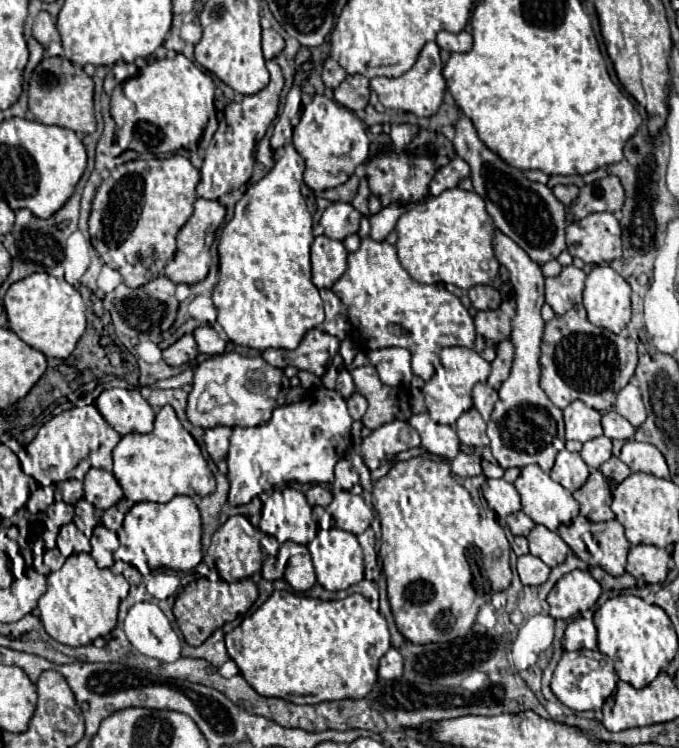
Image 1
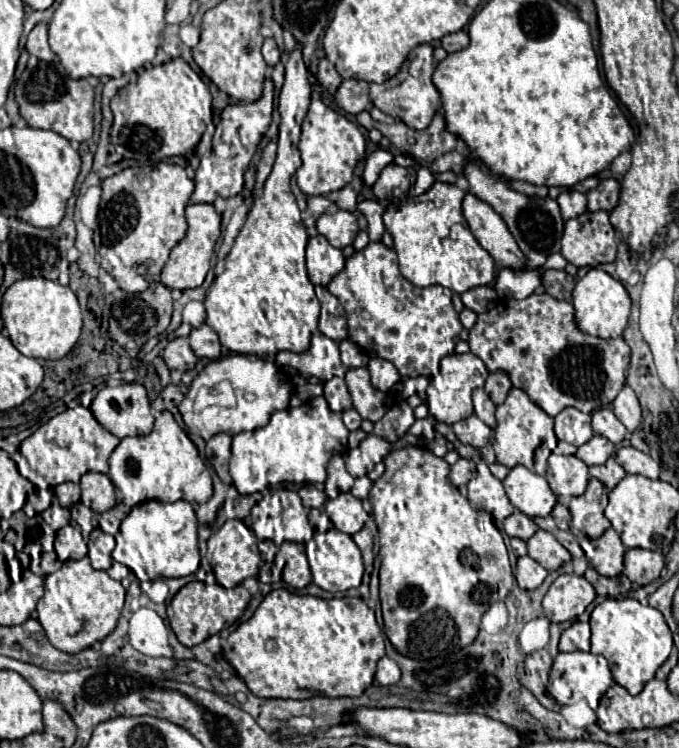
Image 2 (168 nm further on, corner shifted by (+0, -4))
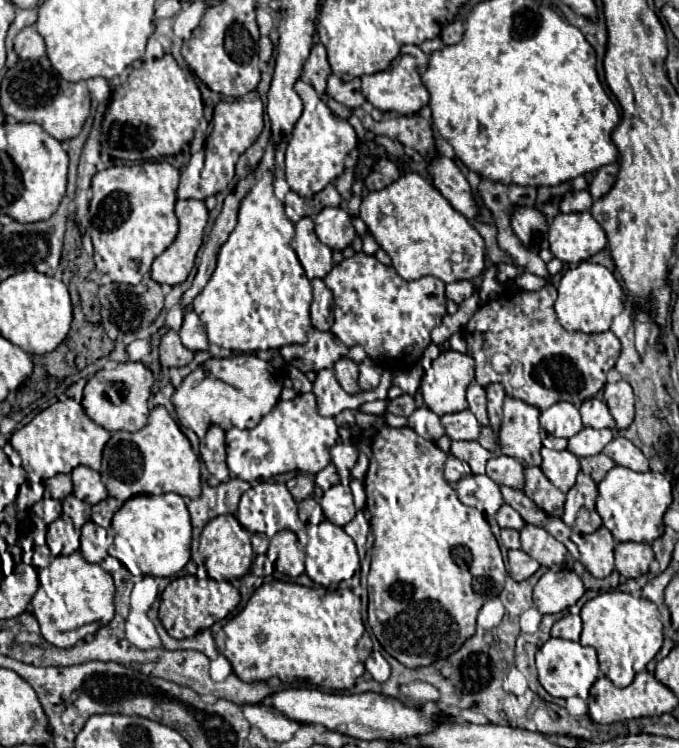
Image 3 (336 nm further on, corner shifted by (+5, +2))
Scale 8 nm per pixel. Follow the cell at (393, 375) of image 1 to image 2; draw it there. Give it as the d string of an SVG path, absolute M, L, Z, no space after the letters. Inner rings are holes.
M373 357L367 365L369 373L371 373L371 385L379 391L389 391L397 381L401 381L399 371L385 359L377 359Z

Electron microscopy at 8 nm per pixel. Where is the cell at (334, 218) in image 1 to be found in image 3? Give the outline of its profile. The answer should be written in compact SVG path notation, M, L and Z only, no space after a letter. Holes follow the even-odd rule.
M324 207L316 219L316 235L330 249L344 249L352 243L356 231L352 217L344 207Z

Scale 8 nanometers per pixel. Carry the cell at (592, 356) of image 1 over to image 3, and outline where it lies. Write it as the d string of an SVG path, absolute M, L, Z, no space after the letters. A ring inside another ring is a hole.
M546 283L540 291L510 291L502 293L498 299L484 303L474 317L468 321L462 337L468 343L468 355L476 361L476 381L486 387L492 383L502 383L510 397L522 399L540 411L548 409L558 401L568 401L580 407L586 399L596 397L596 393L606 385L606 373L616 365L620 357L620 341L612 331L588 335L580 331L566 331L556 317L556 287ZM506 353L512 359L510 371L500 375L492 369L492 355ZM522 365L524 385L514 389L510 377L514 367Z

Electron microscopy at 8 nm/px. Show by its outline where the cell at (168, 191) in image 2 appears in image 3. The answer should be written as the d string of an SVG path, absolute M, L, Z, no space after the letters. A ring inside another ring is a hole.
M146 161L140 165L120 165L110 167L92 179L92 243L94 243L94 263L96 269L106 273L114 283L138 285L146 273L150 273L152 261L170 247L178 235L178 219L174 213L176 189L180 183L180 171L166 161Z

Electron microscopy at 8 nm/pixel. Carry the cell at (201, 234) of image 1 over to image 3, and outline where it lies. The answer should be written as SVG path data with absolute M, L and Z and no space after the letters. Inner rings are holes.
M178 199L176 201L176 217L180 221L180 231L178 237L174 239L174 243L154 259L152 263L152 279L168 285L180 285L186 281L186 277L190 275L192 267L194 267L194 259L196 253L202 245L202 237L204 237L204 227L208 223L208 209L204 205L204 201L196 201L196 199Z

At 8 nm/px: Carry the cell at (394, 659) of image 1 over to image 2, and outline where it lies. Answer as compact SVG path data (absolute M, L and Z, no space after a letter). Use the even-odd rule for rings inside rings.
M389 657L379 659L375 671L376 684L395 685L399 683L399 679L401 679L401 671L399 671L397 663L393 659L389 659Z

